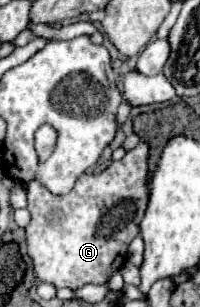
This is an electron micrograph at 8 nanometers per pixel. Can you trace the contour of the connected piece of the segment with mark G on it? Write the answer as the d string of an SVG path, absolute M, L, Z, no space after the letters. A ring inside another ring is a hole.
M138 143L124 159L112 161L106 171L82 175L68 195L54 195L38 179L32 179L26 187L32 219L24 231L36 277L68 289L88 283L106 285L110 275L126 263L128 245L140 233L140 221L150 201L146 177L148 145Z

